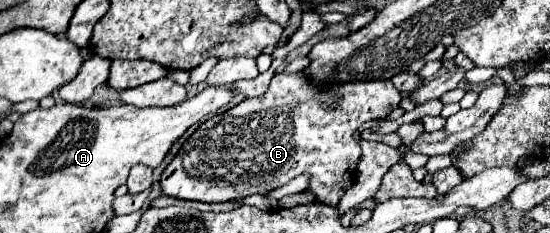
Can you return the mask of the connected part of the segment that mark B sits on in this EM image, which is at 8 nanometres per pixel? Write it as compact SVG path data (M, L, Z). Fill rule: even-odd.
M303 71L299 73L277 73L269 85L269 91L257 99L245 99L239 105L207 119L199 127L199 139L193 135L189 139L189 153L179 151L177 157L167 165L161 177L161 189L167 197L203 201L203 203L223 203L235 201L247 195L265 195L289 183L301 173L309 173L307 193L313 193L319 203L337 207L345 191L353 185L357 163L361 157L361 125L371 119L387 117L397 109L401 93L391 81L351 81L323 85L311 81Z

